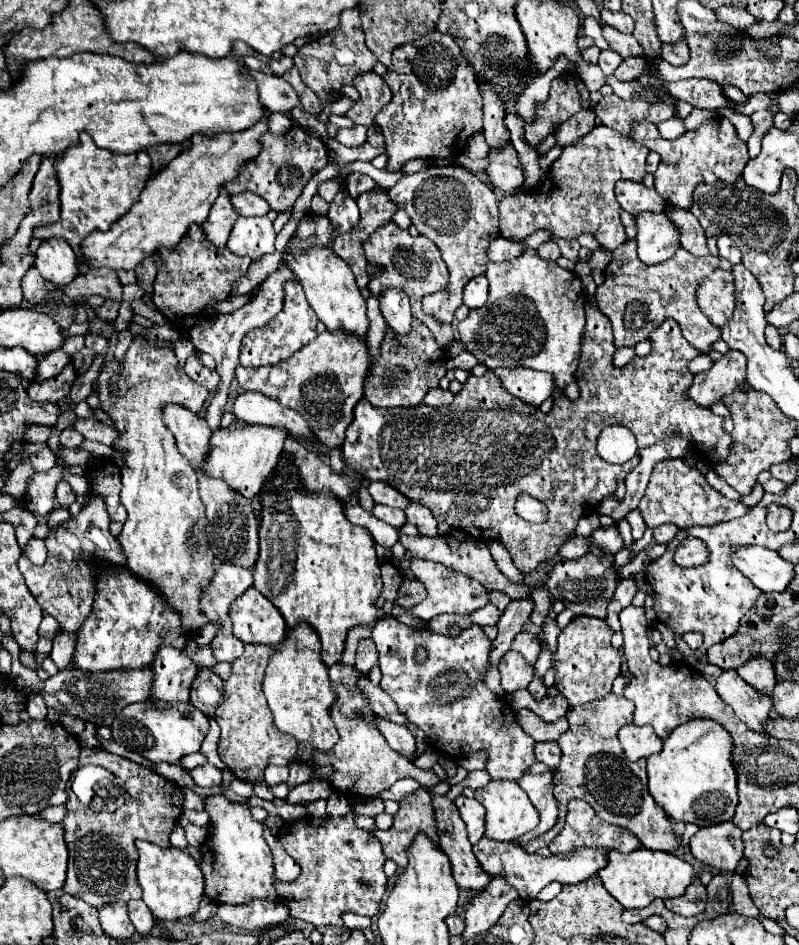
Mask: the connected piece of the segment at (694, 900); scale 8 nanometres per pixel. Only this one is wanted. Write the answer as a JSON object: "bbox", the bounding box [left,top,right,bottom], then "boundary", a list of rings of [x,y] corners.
{"bbox":[665,877,707,917],"boundary":[[[697,877],[697,881],[685,891],[685,895],[665,901],[665,907],[671,909],[671,911],[677,913],[677,915],[691,917],[691,915],[703,913],[703,909],[705,909],[705,899],[707,899],[707,891],[705,891],[705,887],[701,885],[701,881],[699,881],[699,877]]]}

